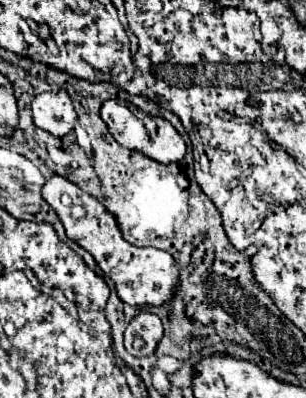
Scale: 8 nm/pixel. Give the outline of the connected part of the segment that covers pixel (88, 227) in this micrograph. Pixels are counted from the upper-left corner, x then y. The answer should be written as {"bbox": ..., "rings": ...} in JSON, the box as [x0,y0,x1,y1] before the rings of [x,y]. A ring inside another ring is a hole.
{"bbox":[43,173,179,307],"rings":[[[57,173],[51,175],[43,185],[43,199],[59,215],[69,239],[73,239],[77,245],[87,249],[95,257],[101,271],[107,277],[111,277],[117,295],[123,303],[129,303],[133,307],[163,305],[165,301],[171,299],[179,281],[179,271],[175,259],[167,251],[153,247],[135,247],[127,243],[121,235],[115,215],[111,215],[95,197],[87,195],[75,183],[71,183],[69,179]]]}

